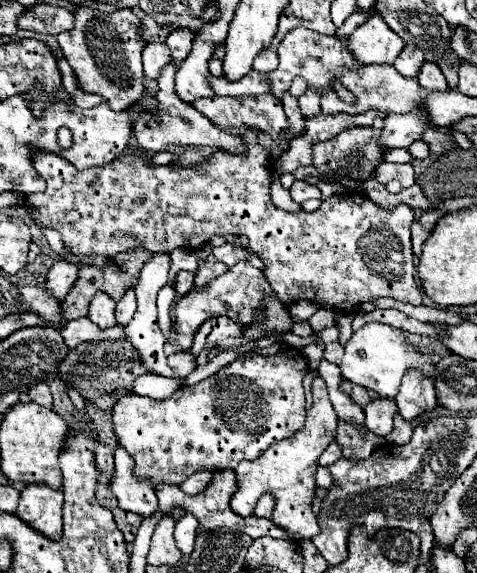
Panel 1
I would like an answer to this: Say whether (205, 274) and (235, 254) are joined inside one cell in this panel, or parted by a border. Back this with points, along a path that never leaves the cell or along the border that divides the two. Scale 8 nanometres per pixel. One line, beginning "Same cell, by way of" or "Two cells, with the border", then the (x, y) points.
Two cells, with the border (212, 249), (214, 257), (216, 257), (218, 261), (222, 261), (222, 263), (225, 263), (229, 268)

